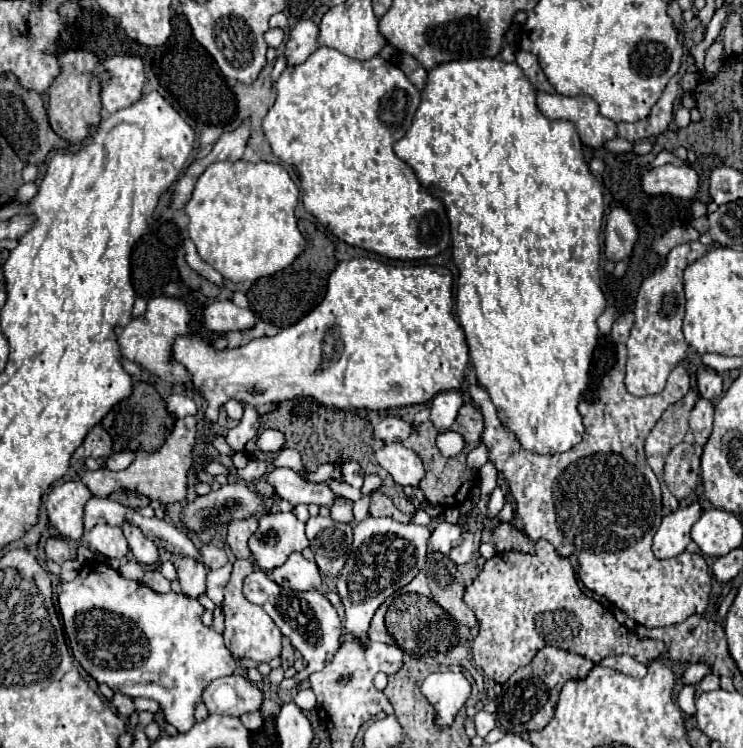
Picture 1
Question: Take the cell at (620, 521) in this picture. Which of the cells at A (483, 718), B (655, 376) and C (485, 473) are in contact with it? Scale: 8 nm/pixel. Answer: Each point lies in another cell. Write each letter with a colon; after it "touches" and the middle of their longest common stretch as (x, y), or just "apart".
A: apart
B: touches (626, 366)
C: touches (495, 467)

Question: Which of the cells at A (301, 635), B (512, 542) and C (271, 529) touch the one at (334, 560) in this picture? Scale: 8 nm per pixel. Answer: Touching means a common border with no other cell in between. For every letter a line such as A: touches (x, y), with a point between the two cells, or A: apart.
A: apart
B: apart
C: touches (306, 535)

